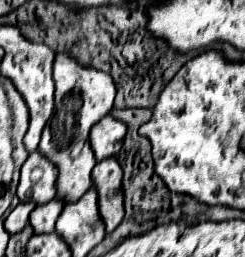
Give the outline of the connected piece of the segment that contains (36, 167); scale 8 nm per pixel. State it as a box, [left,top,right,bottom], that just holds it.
[18,150,58,204]

